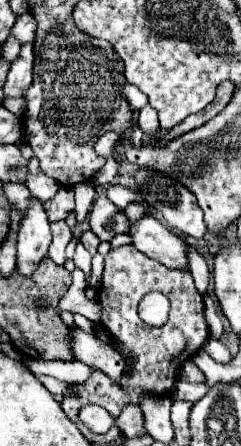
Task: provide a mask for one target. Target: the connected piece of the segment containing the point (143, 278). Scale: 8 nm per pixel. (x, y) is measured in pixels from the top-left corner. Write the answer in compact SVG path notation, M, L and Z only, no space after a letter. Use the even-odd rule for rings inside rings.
M120 246L110 250L110 254L106 256L104 278L97 295L102 306L102 326L108 329L108 334L118 338L136 356L136 364L132 376L122 376L124 388L114 384L100 370L94 370L92 378L86 384L76 386L78 396L66 396L62 400L62 408L66 410L66 416L74 424L80 422L78 412L84 404L98 404L106 408L112 418L118 418L126 404L140 402L142 392L156 394L156 396L170 394L176 376L180 372L180 366L194 352L198 352L208 340L204 302L194 286L190 272L180 272L180 270L170 270L166 266L160 266L160 262L154 262L152 258L140 254L134 246ZM152 290L166 294L170 300L170 320L162 328L150 328L138 318L138 302L144 294Z

